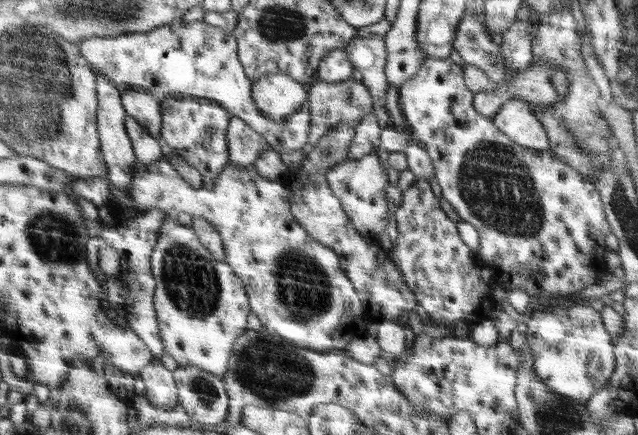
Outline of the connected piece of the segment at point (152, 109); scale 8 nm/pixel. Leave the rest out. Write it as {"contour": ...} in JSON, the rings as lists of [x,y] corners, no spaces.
{"contour":[[[126,89],[121,92],[121,103],[127,116],[141,124],[154,138],[161,140],[161,103],[147,90]]]}

